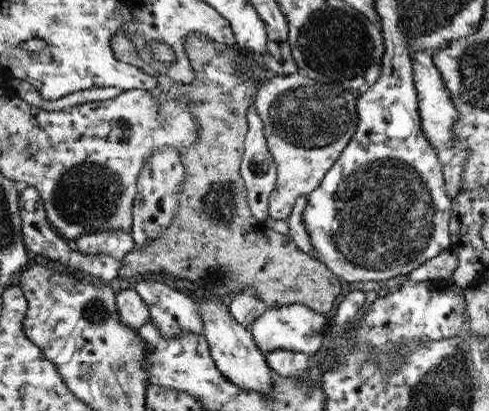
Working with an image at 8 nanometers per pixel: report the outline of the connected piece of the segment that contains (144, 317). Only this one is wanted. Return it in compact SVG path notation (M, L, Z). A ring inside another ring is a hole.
M122 285L122 291L118 292L117 310L120 313L121 322L134 329L142 327L150 319L146 302L129 285Z

